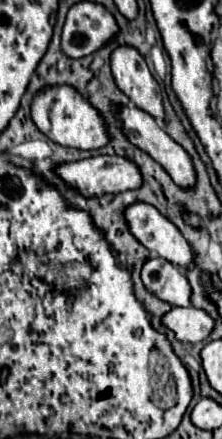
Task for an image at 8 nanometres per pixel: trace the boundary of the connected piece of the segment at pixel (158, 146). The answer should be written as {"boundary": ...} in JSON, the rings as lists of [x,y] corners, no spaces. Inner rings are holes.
{"boundary":[[[127,105],[127,107],[121,107],[119,117],[123,121],[123,131],[129,137],[129,141],[133,145],[141,147],[143,151],[147,151],[157,163],[161,163],[161,167],[171,175],[171,179],[175,181],[177,187],[181,187],[181,189],[193,189],[195,187],[195,183],[197,183],[197,171],[193,167],[193,161],[191,161],[189,153],[177,141],[173,141],[149,113],[137,109],[135,105]]]}

